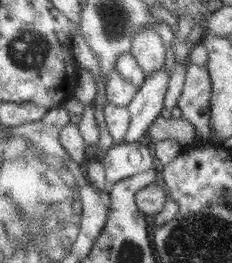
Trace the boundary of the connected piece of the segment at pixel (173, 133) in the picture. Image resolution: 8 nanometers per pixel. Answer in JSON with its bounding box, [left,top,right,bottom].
[145,116,196,146]

